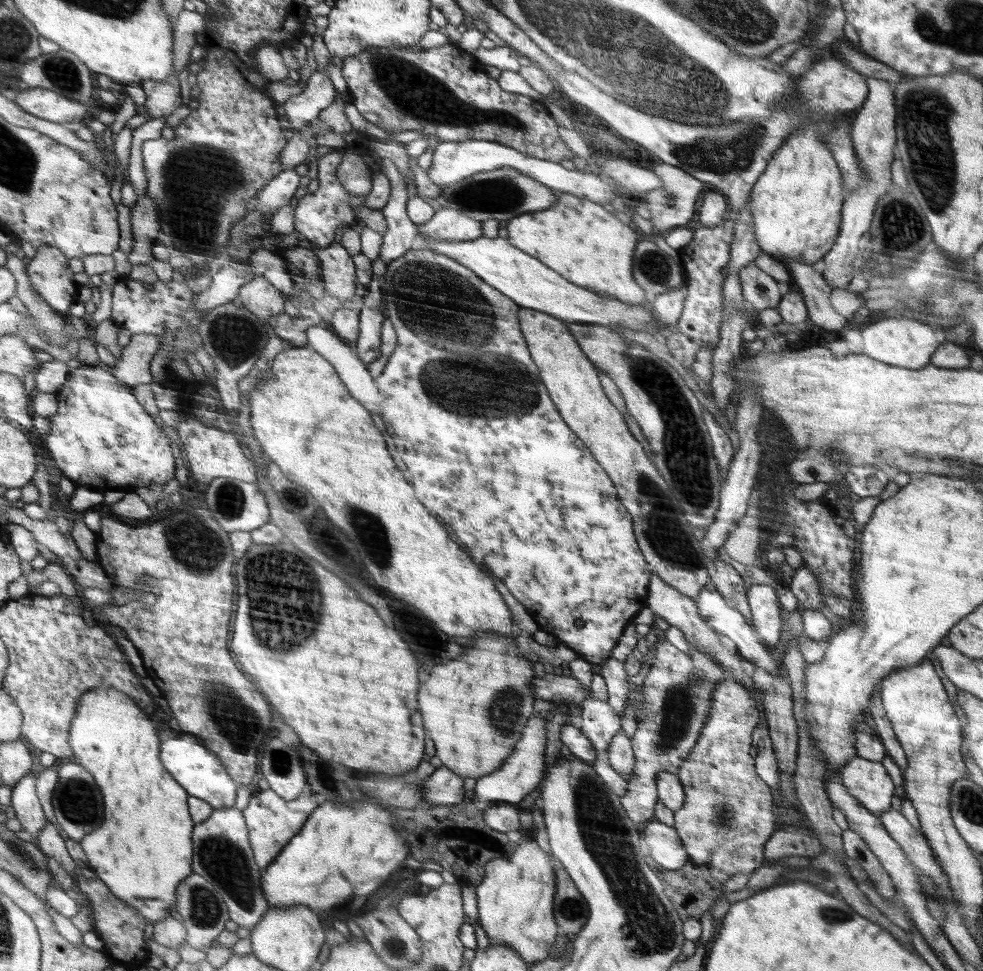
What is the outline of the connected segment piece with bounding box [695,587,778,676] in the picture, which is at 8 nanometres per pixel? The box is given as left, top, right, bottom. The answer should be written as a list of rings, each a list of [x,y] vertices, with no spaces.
[[[703,588],[695,599],[698,614],[716,631],[734,641],[741,657],[758,668],[777,676],[778,663],[773,659],[770,649],[763,644],[761,636],[740,612],[732,610],[718,590]]]

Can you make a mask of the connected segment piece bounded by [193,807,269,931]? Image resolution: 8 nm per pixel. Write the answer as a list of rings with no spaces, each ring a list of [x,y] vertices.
[[[235,807],[215,809],[208,821],[197,826],[193,842],[194,872],[220,890],[230,907],[231,919],[252,931],[269,909],[269,902],[262,892],[263,870],[255,863],[242,810]]]

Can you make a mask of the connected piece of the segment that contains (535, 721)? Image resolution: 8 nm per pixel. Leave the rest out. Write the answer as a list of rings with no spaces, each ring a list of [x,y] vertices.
[[[552,704],[543,705],[533,718],[529,720],[529,724],[525,727],[521,740],[517,743],[517,748],[515,748],[513,754],[507,757],[506,763],[502,767],[477,779],[473,790],[475,798],[472,800],[476,808],[483,812],[484,809],[494,807],[494,804],[498,801],[515,806],[540,784],[545,770],[543,757],[546,744],[545,720],[550,708],[552,709]]]

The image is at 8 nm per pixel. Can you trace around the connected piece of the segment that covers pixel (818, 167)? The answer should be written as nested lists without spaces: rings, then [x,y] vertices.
[[[820,121],[789,136],[751,188],[754,234],[764,254],[814,264],[835,246],[841,232],[845,186],[832,152],[820,140],[820,135],[830,133],[834,127],[832,121]]]

